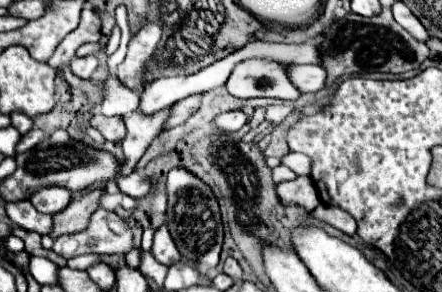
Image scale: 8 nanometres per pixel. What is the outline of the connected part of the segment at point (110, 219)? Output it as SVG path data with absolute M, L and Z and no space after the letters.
M96 209L88 227L82 233L62 235L52 247L64 259L72 259L86 253L118 253L132 251L132 231L122 217L112 211Z

